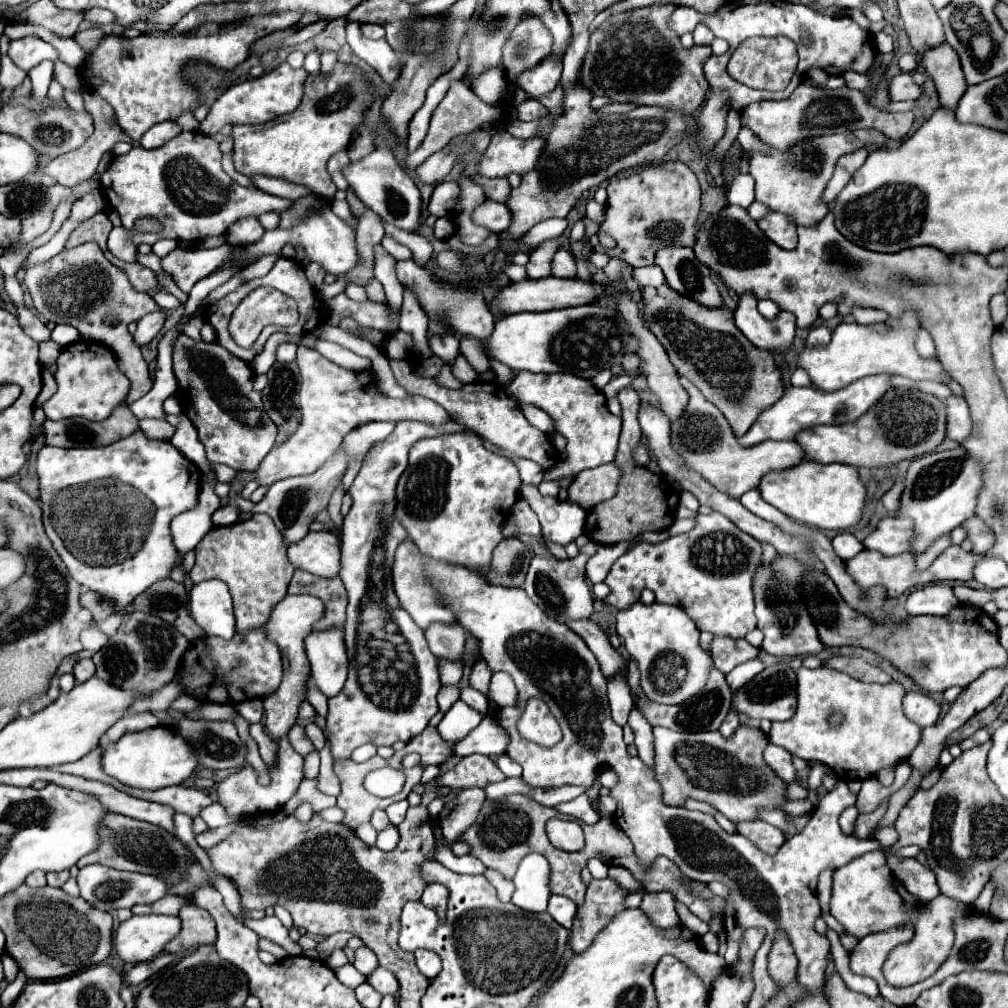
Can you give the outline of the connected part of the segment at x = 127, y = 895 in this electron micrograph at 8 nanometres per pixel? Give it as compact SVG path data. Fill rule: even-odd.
M86 865L78 873L78 887L80 895L94 905L96 909L102 911L118 911L120 907L134 907L138 903L154 903L166 895L166 883L152 877L152 875L142 875L142 873L128 873L128 871L116 871L110 867L102 865Z

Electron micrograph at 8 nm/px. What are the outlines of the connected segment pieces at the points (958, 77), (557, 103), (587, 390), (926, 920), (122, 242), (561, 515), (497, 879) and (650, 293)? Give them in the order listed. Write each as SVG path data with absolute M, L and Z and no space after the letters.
M946 43L930 49L922 57L922 67L934 81L934 87L936 87L938 99L940 99L940 107L954 111L962 93L968 87L954 49L950 49L950 45L946 45Z
M558 87L556 91L552 91L550 95L546 95L546 97L540 97L538 101L542 101L552 113L562 113L562 89Z
M520 371L516 379L510 383L508 393L518 403L528 403L546 411L554 419L556 431L568 439L566 447L568 461L556 463L554 469L544 473L544 479L576 477L584 469L592 469L614 461L622 419L614 417L606 409L606 397L598 389L594 389L594 385L588 379L580 379L570 373L546 375L546 373Z
M882 851L866 853L862 857L852 859L848 865L834 871L834 883L832 883L832 901L830 901L830 913L836 921L840 921L848 933L862 939L868 933L890 929L896 925L902 925L906 921L912 921L914 925L914 937L908 943L902 943L894 947L888 953L888 959L884 961L884 977L892 987L910 987L932 973L938 971L938 967L946 961L950 955L950 949L954 945L954 929L952 921L956 917L966 915L970 909L968 905L962 905L950 897L938 895L930 903L920 903L910 895L904 885L892 875L892 871L886 865L886 855Z
M110 233L108 247L122 261L136 261L136 245L130 241L132 233Z
M522 485L522 499L526 499L532 511L538 515L542 535L554 543L566 545L586 531L586 511L574 501L560 501L558 497L540 495L536 485Z
M488 868L484 872L484 876L489 879L490 883L494 883L492 887L498 891L498 899L502 903L508 903L512 899L515 887L510 879L505 879L498 871Z
M668 285L658 289L642 287L640 297L646 303L644 317L648 329L664 345L678 375L690 379L706 401L714 403L724 413L730 427L736 431L736 437L742 437L756 417L782 397L784 385L772 353L750 345L744 333L734 325L732 309L724 305L714 309L698 305Z

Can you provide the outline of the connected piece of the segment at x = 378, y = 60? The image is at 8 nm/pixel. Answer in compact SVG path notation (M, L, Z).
M346 21L346 39L348 39L348 45L352 47L352 51L360 59L364 59L368 65L372 65L388 85L392 85L398 79L400 69L402 69L400 53L390 49L388 43L366 39L360 31L358 21Z

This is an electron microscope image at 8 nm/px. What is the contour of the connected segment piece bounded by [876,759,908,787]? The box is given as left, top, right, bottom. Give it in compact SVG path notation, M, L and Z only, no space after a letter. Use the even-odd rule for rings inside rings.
M906 759L906 761L899 761L897 764L885 767L876 775L877 779L884 787L890 787L892 785L896 766L900 763L908 763L908 759Z

